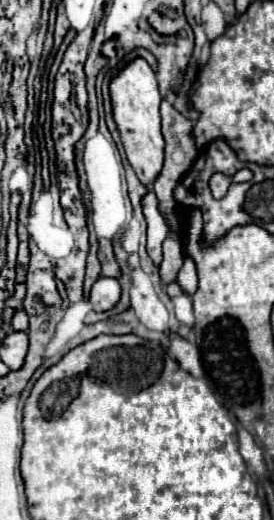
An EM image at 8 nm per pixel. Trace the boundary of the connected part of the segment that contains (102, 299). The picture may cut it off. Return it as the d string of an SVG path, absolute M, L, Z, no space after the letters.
M100 277L90 291L90 303L94 311L110 311L122 295L122 285L118 279L112 277Z

